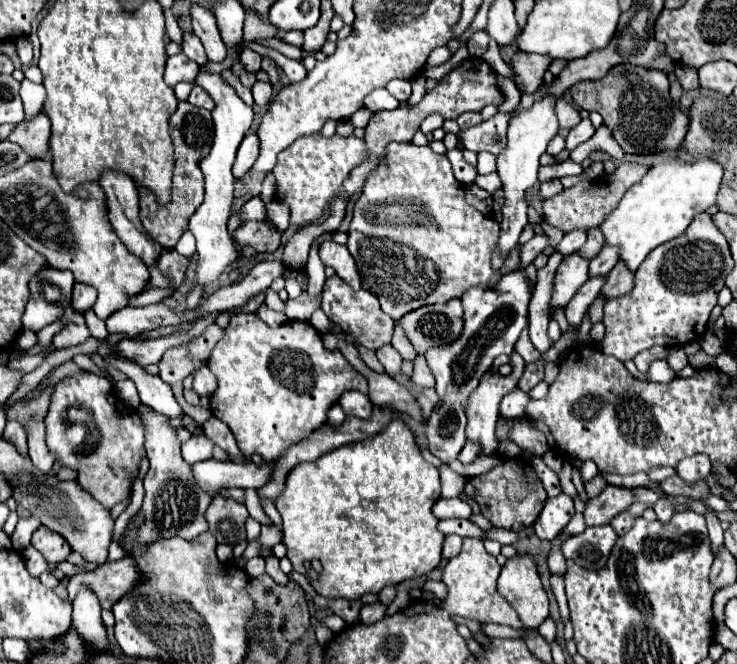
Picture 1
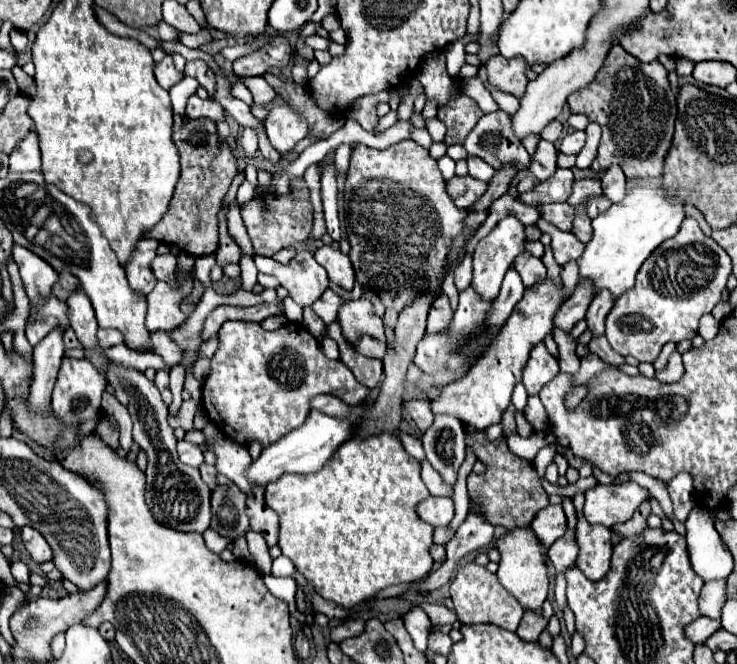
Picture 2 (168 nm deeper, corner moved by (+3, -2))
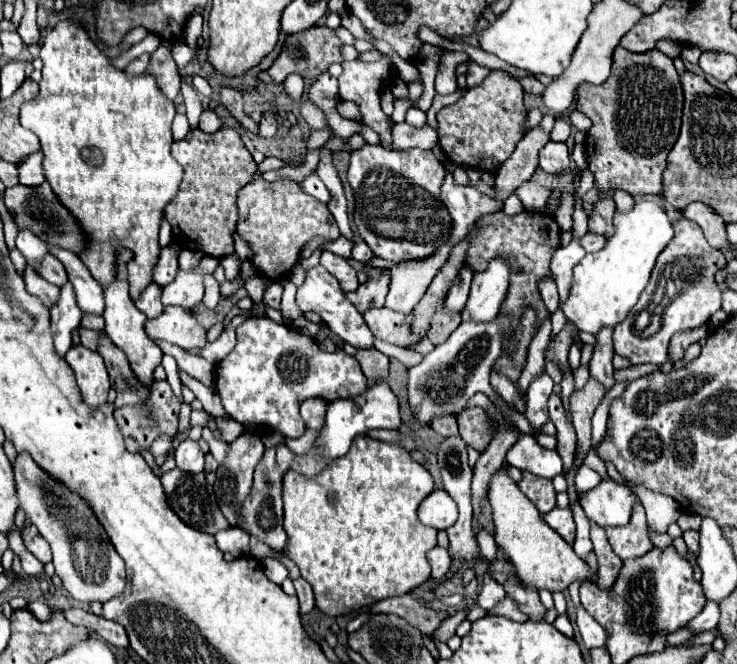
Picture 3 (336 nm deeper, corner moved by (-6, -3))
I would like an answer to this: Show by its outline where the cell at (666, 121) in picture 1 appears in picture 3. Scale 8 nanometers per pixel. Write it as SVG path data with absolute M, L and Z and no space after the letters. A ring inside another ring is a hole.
M616 47L608 81L604 85L578 87L576 109L592 121L592 143L590 129L584 141L588 169L600 191L622 189L630 195L662 193L666 155L680 133L682 103L684 95L674 63L658 49L630 53L624 47Z

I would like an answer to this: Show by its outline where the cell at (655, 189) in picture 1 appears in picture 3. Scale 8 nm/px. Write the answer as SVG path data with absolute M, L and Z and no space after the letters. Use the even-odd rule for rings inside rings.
M640 201L628 213L616 213L616 233L608 239L606 247L598 253L586 253L586 257L574 267L572 287L568 299L562 303L562 311L578 331L596 335L598 329L614 329L622 323L628 311L636 305L640 293L648 285L656 257L666 243L674 237L674 227L656 201Z

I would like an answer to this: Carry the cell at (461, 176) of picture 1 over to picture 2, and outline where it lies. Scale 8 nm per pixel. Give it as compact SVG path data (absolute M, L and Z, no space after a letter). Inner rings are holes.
M443 156L439 160L439 170L441 170L441 174L443 174L445 180L451 180L455 176L455 162L449 156Z

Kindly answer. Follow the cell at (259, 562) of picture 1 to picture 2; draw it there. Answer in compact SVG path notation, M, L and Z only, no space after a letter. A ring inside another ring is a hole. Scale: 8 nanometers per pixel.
M264 575L263 581L268 590L271 590L273 596L283 599L289 604L290 615L301 623L306 623L303 613L298 612L295 605L295 590L297 590L297 582L292 577L277 578L270 575Z

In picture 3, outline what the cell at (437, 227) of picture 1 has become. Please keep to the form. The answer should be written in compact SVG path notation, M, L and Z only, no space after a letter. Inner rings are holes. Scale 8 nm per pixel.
M364 145L352 151L348 183L354 189L354 223L372 253L386 261L422 259L442 247L452 229L450 215L440 199L444 167L432 151L390 151L382 145Z

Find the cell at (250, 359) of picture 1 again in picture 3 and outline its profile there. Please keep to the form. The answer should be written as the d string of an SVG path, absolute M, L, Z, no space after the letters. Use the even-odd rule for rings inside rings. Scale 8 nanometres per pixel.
M268 317L246 319L238 329L236 347L218 363L216 367L216 389L222 397L222 405L226 413L238 423L254 423L260 427L278 429L284 437L300 437L306 431L306 425L300 417L300 403L308 397L326 397L328 401L346 399L360 395L368 381L354 357L350 357L344 349L336 349L334 353L326 353L318 347L318 343L306 335L300 335L296 329L288 325L278 325Z

